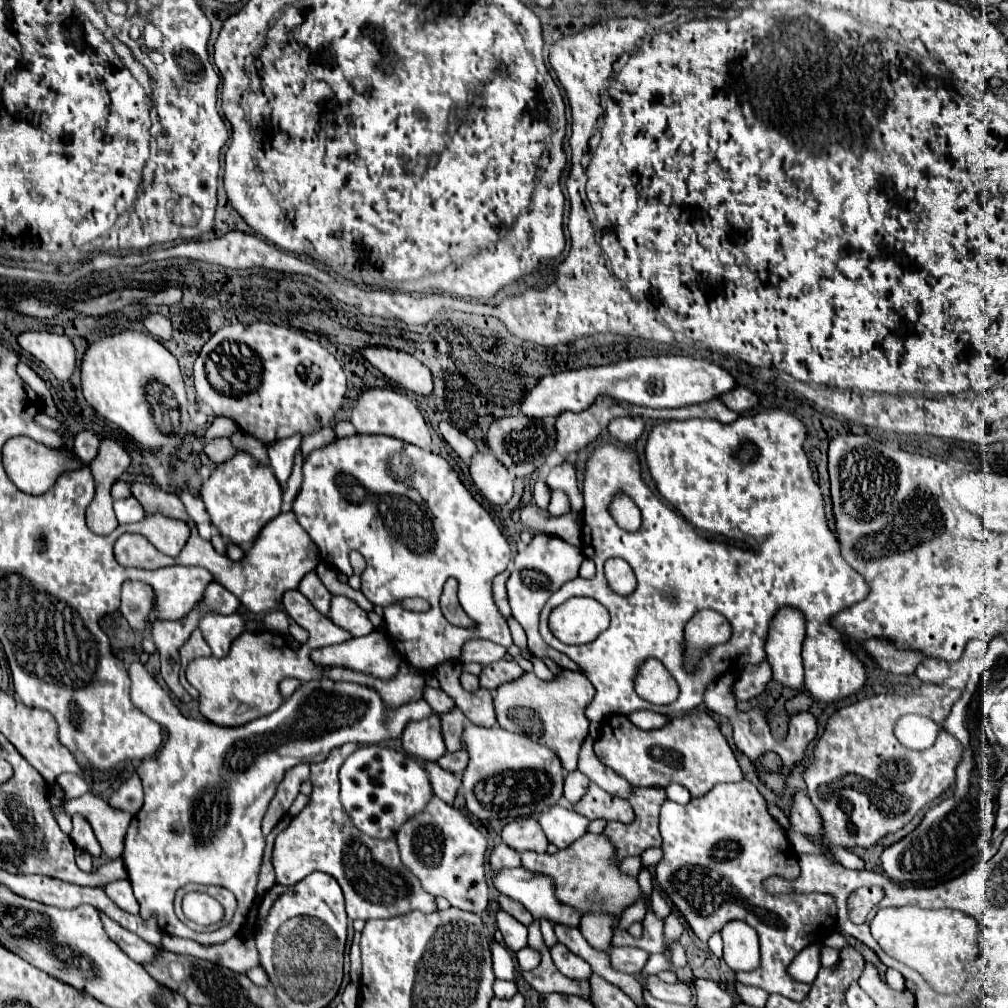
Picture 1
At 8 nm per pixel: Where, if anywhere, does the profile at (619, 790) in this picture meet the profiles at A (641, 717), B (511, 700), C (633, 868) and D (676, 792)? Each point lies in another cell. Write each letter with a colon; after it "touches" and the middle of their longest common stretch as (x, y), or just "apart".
A: apart
B: touches (580, 750)
C: apart
D: apart

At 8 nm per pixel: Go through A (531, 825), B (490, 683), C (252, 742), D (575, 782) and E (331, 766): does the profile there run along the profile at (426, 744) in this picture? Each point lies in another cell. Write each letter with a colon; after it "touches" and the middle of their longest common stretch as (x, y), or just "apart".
A: apart
B: apart
C: touches (415, 721)
D: apart
E: apart

